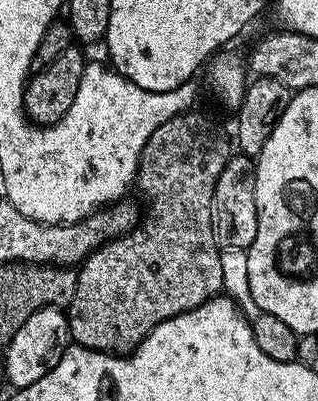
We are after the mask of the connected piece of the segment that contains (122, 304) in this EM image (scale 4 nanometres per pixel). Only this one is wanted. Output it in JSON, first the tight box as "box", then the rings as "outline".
{"box":[68,108,232,352],"outline":[[[191,108],[184,114],[172,116],[172,120],[164,120],[164,124],[160,124],[160,128],[156,128],[156,132],[152,132],[152,136],[148,136],[148,144],[144,144],[144,152],[140,156],[136,186],[137,189],[142,189],[143,196],[150,201],[150,207],[144,210],[138,225],[129,234],[122,234],[118,238],[112,238],[110,241],[105,242],[103,246],[97,246],[87,258],[82,259],[77,267],[76,296],[72,296],[68,307],[70,336],[75,343],[103,352],[129,352],[135,346],[139,346],[150,335],[152,328],[156,328],[156,324],[160,324],[177,314],[195,310],[200,304],[204,304],[210,298],[217,298],[223,293],[221,254],[223,251],[220,249],[220,239],[216,233],[216,223],[214,221],[214,189],[220,172],[224,172],[224,164],[232,157],[232,142],[231,139],[229,142],[218,131],[218,126],[212,119],[205,118],[204,115],[197,114],[196,111],[197,109]]]}

